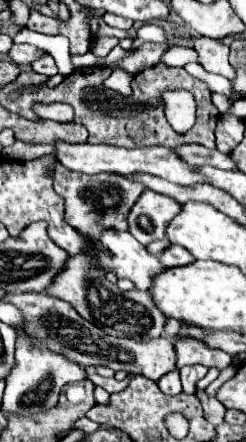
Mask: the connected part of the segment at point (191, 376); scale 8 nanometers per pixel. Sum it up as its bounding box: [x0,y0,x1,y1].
[181,365,207,393]

